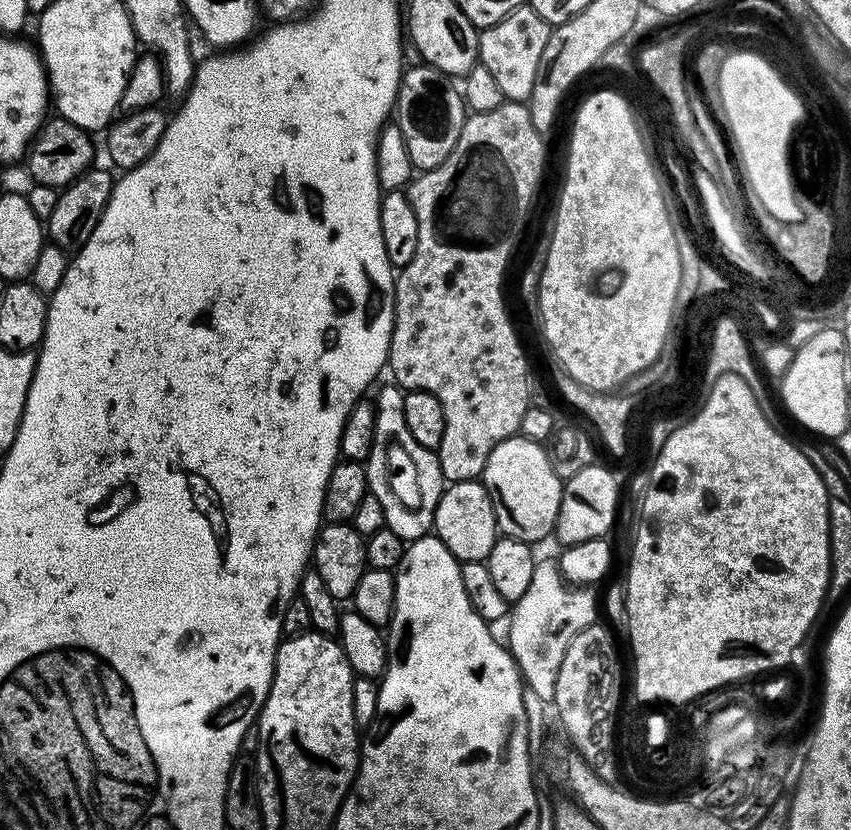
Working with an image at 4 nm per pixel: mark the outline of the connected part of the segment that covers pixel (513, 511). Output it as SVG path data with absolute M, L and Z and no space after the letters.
M523 434L511 436L509 440L504 440L490 454L482 473L482 483L488 487L488 493L498 509L498 516L501 521L508 520L508 525L503 525L504 536L512 536L515 540L521 540L530 545L535 545L536 540L544 540L551 537L556 531L556 519L558 510L562 502L562 477L560 473L552 468L552 457L547 451L544 452L536 445L535 439Z

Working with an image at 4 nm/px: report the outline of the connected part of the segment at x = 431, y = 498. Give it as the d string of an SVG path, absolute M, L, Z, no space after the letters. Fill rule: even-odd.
M399 387L384 388L380 397L375 397L376 433L372 439L372 455L366 461L368 474L368 492L382 502L382 514L387 528L394 530L398 538L406 542L421 540L433 531L432 519L436 513L436 504L440 500L442 491L442 477L440 462L435 451L418 446L408 435L408 427L404 421L404 392ZM405 440L405 444L400 444ZM391 456L401 456L404 460L417 460L416 472L420 475L420 505L413 510L394 489L388 485L388 459Z

